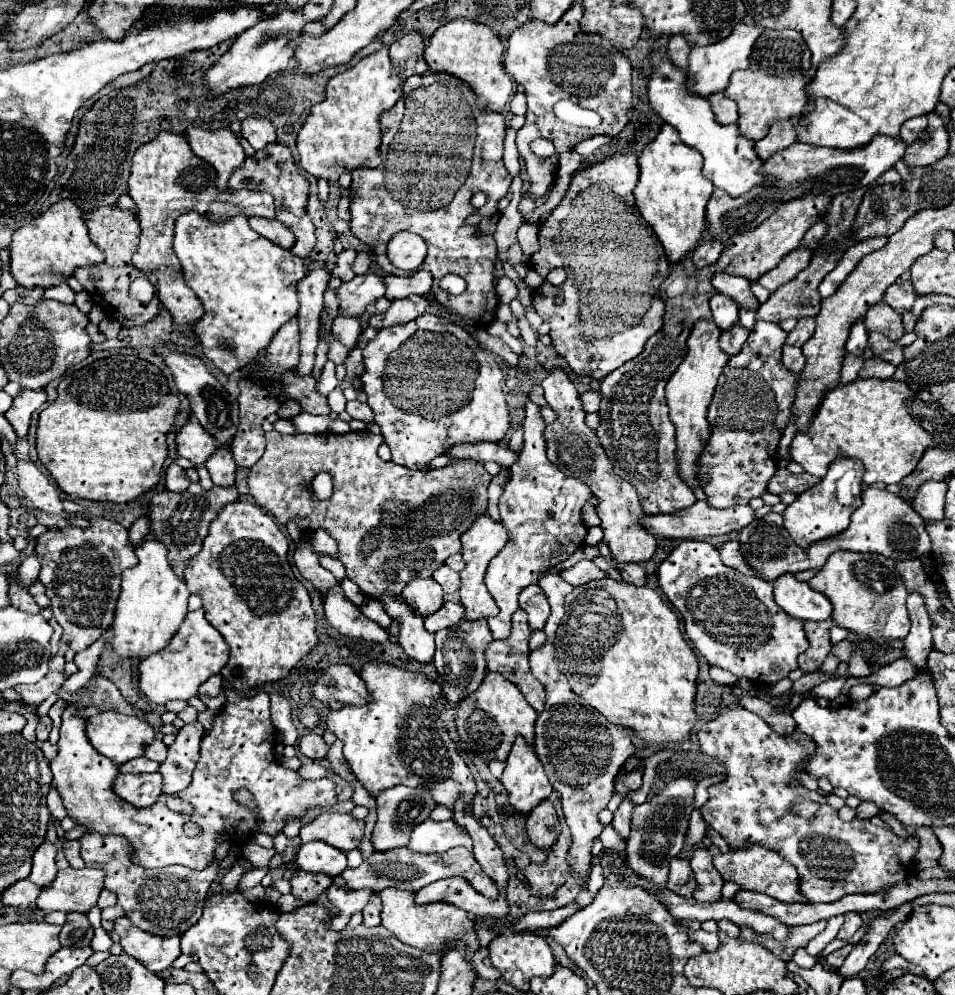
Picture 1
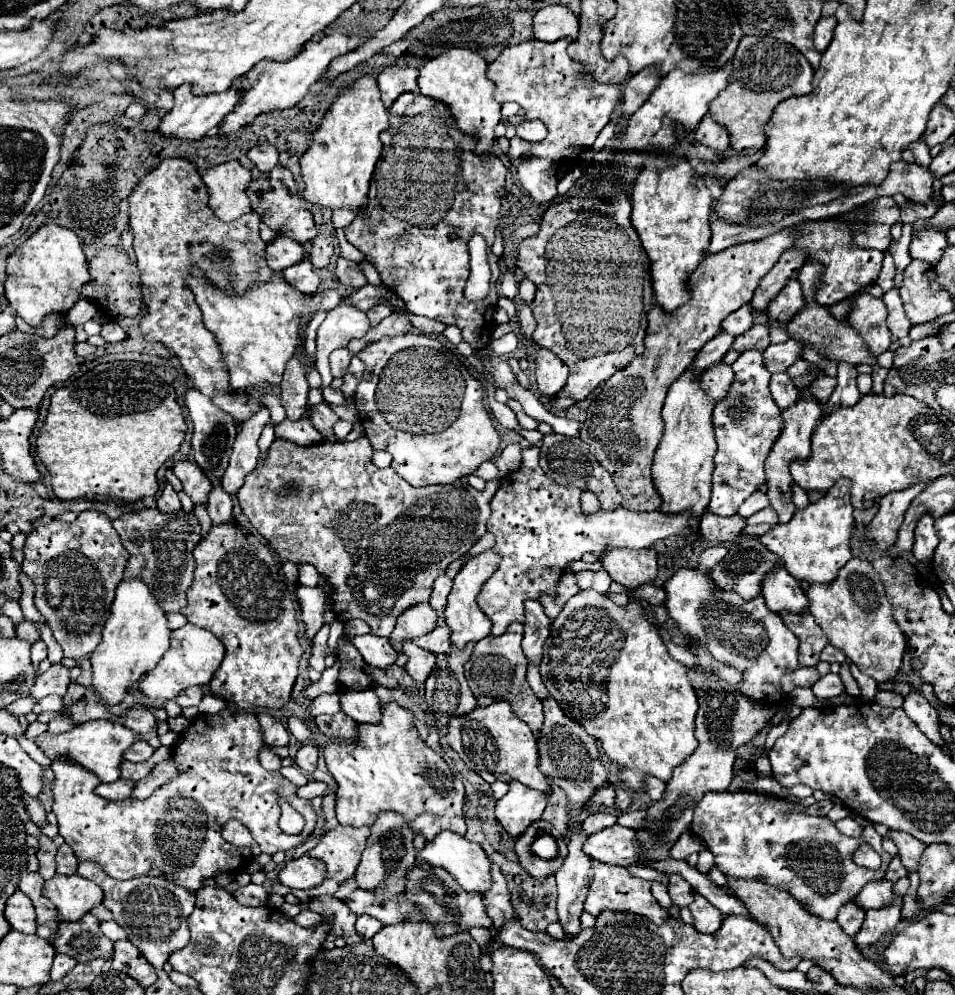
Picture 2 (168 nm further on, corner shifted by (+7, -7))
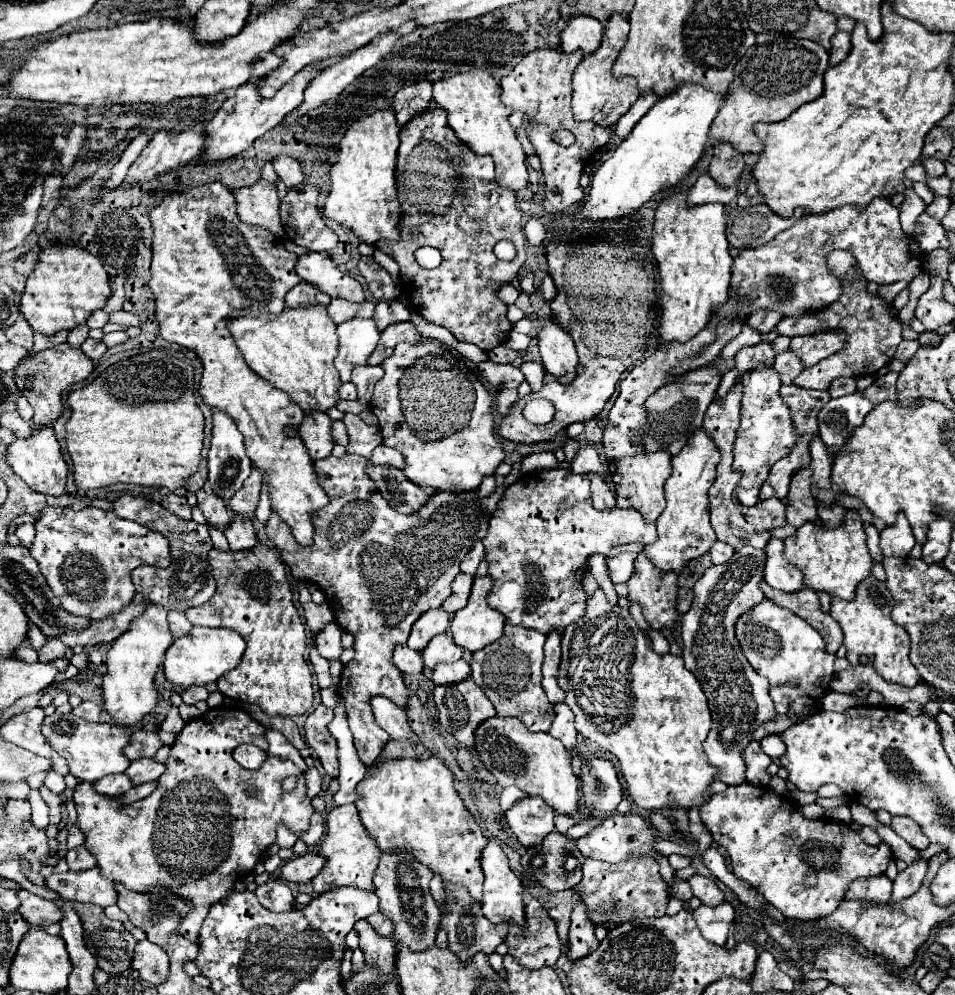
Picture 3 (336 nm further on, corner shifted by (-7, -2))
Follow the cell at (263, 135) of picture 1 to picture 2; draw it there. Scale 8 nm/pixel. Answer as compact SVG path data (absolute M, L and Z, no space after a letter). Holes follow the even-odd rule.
M256 144L248 150L248 158L258 166L260 172L272 170L278 164L278 150L272 144Z

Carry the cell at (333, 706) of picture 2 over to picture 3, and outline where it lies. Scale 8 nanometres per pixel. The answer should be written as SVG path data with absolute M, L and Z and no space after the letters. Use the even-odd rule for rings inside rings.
M318 705L312 715L308 715L304 723L306 743L318 753L318 759L328 777L338 777L338 745L336 739L328 731L328 723L334 718L334 712L324 705Z

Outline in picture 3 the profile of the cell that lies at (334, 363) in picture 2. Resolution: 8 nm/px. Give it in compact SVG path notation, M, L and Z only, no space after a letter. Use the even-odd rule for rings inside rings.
M364 365L364 367L356 367L352 371L352 383L358 387L358 401L368 405L370 403L370 393L374 389L374 385L382 379L382 367L372 367L372 365Z

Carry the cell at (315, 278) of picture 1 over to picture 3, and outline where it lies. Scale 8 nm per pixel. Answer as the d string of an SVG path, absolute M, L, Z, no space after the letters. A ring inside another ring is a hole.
M314 413L304 417L304 423L298 429L304 445L310 451L312 459L326 459L332 455L334 437L332 437L332 419L324 413Z

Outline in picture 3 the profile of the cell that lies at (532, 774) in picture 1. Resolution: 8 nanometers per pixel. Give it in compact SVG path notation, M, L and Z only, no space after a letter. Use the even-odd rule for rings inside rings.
M526 797L506 811L506 823L516 833L522 847L534 847L554 831L554 809L540 797Z

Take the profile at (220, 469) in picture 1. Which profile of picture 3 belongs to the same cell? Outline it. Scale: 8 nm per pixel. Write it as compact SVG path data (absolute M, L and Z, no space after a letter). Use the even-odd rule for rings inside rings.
M234 517L230 527L224 531L224 535L226 535L232 551L246 551L246 549L252 549L258 543L256 533L252 529L252 523L248 519Z

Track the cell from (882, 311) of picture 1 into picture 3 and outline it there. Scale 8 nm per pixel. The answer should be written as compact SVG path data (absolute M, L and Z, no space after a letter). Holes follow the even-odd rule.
M832 251L826 259L830 265L830 273L834 273L842 281L842 297L830 305L828 309L820 313L804 313L796 317L784 317L776 325L778 335L786 337L796 337L796 335L806 335L806 333L822 333L826 329L842 329L846 333L846 345L840 349L836 355L830 355L818 373L808 375L808 385L798 385L806 389L828 389L830 383L838 377L864 377L864 375L874 375L878 369L886 367L894 353L898 343L902 341L900 335L900 323L888 313L888 301L884 301L880 295L870 295L866 291L868 281L854 269L854 255L848 251Z

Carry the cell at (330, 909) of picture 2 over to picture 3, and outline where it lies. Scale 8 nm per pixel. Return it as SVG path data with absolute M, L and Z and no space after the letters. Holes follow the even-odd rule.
M364 919L358 921L354 929L360 935L360 949L364 951L366 963L378 965L382 973L390 973L390 969L394 969L394 941L390 941L390 937L380 937Z

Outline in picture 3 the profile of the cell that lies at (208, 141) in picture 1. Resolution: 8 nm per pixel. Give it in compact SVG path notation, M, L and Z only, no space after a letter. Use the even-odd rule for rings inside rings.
M260 179L254 187L244 187L234 193L238 203L238 215L246 225L262 227L274 233L276 237L286 237L280 223L280 197L276 187Z

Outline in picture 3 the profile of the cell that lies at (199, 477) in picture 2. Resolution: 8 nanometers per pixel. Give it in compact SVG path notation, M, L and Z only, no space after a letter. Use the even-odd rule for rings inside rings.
M200 489L196 495L198 495L198 507L206 517L206 523L224 531L226 525L230 525L230 513L224 501L218 499L214 493L206 493L204 489Z

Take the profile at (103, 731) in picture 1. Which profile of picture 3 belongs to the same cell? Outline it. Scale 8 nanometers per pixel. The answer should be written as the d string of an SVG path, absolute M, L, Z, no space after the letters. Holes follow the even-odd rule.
M52 713L42 721L42 735L54 751L58 751L70 767L70 773L78 781L98 781L112 773L124 773L130 761L122 755L122 749L130 743L126 727L112 723L88 723L74 713Z

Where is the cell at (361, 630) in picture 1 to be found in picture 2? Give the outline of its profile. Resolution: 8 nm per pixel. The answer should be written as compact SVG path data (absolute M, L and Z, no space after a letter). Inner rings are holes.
M344 634L344 638L350 640L352 646L356 646L356 650L362 654L364 662L368 662L376 668L386 668L386 666L394 664L394 660L396 660L396 652L390 646L388 638L380 638L374 634L368 634L368 636Z

